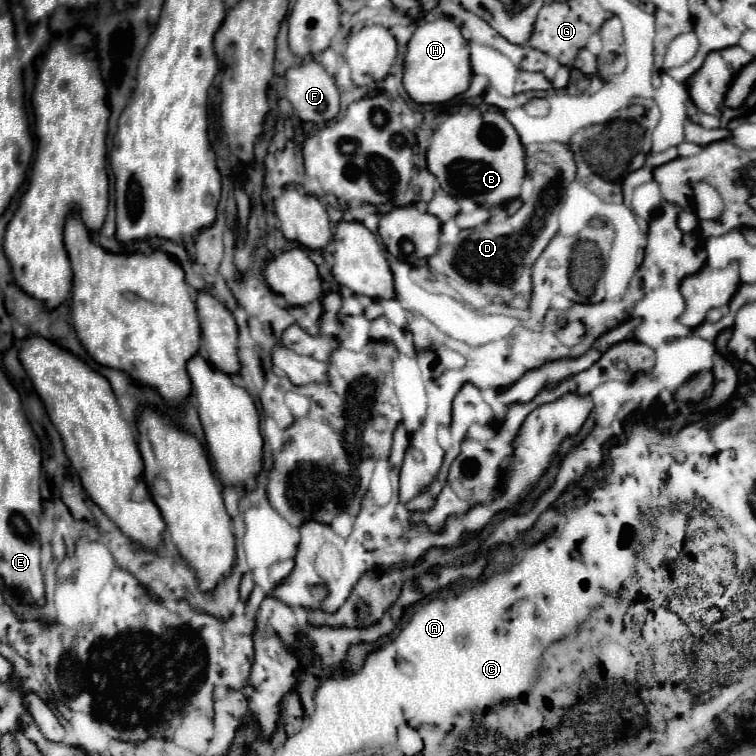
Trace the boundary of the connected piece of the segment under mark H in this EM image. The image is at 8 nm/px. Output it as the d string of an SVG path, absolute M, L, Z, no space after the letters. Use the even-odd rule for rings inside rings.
M435 19L415 29L405 55L403 85L415 103L445 103L467 91L471 81L469 47L451 19Z

